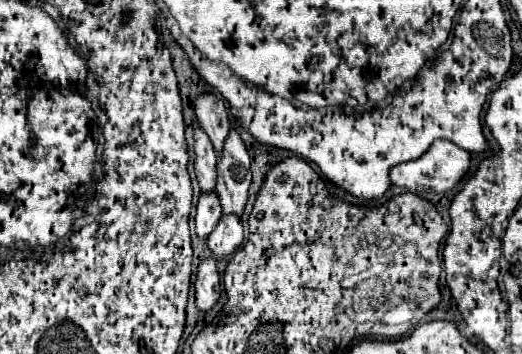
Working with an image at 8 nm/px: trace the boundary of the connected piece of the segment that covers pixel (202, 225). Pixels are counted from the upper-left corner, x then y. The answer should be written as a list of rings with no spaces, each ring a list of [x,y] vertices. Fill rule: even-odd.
[[[215,192],[201,194],[195,212],[195,232],[201,240],[209,238],[209,234],[215,230],[215,224],[219,224],[219,216],[221,216],[221,204]]]

